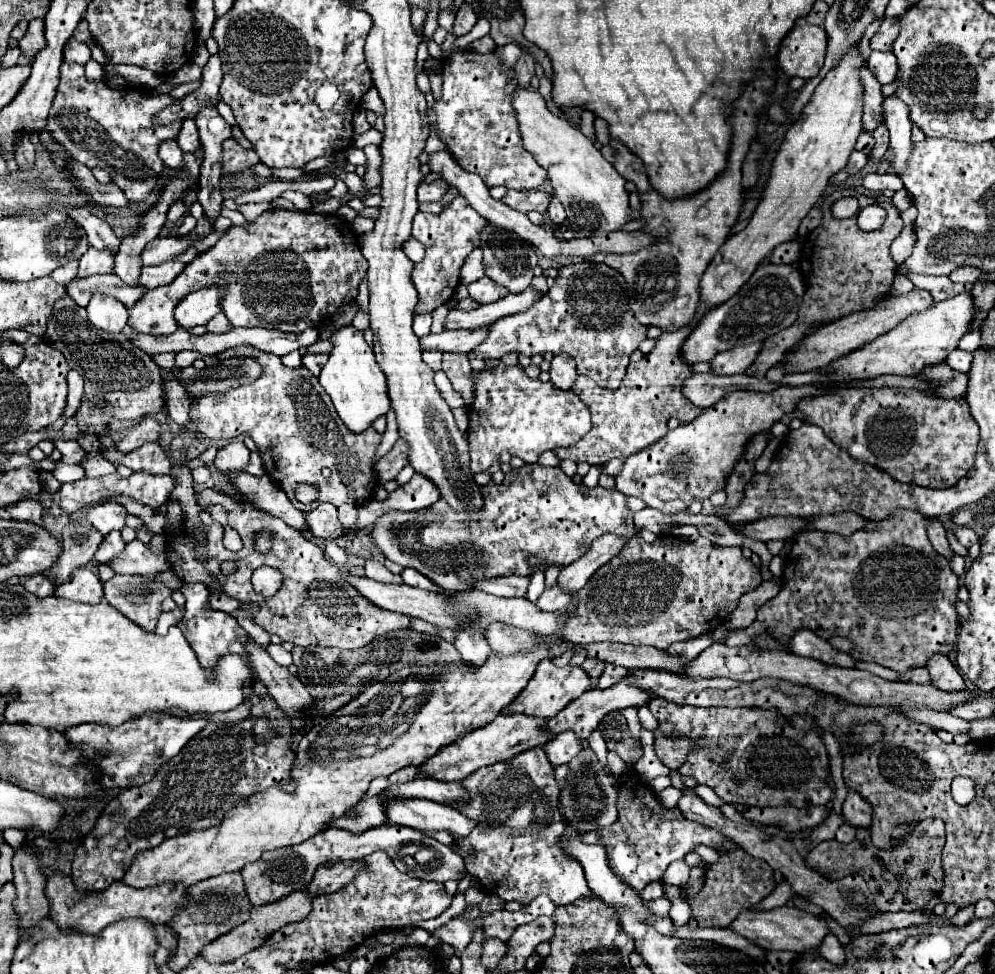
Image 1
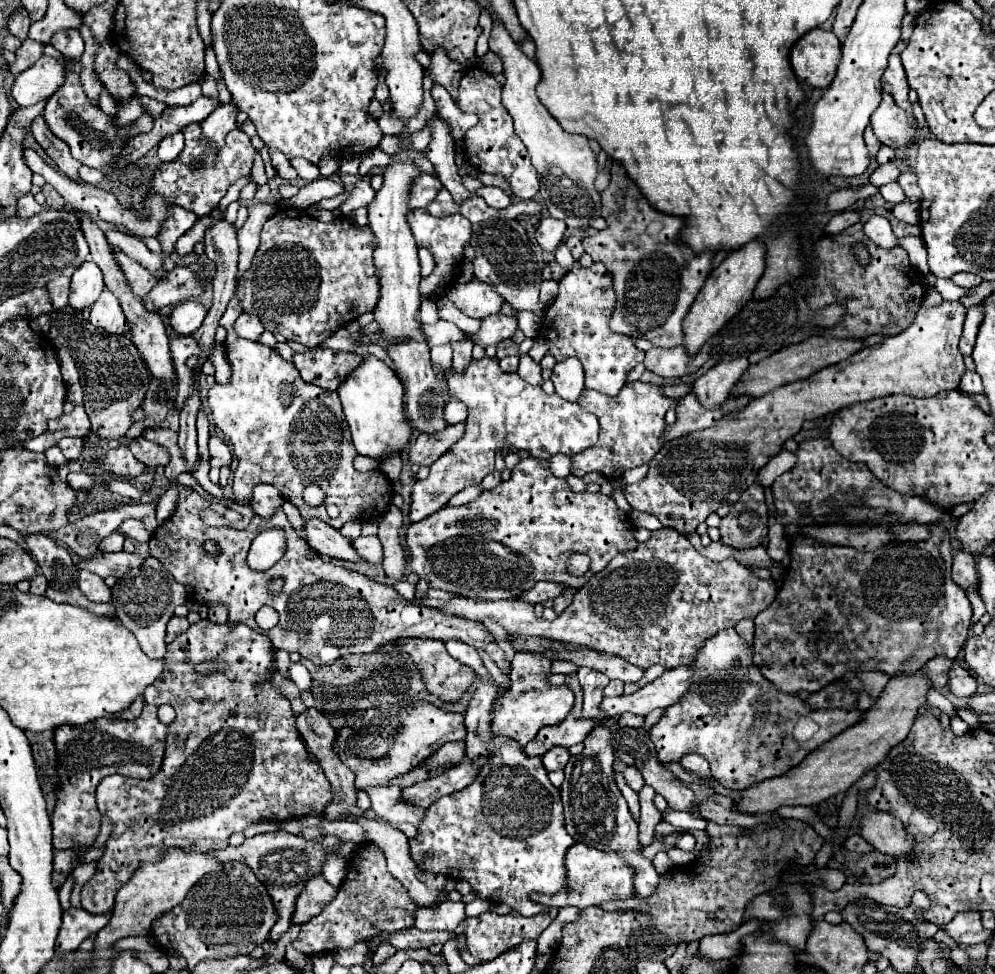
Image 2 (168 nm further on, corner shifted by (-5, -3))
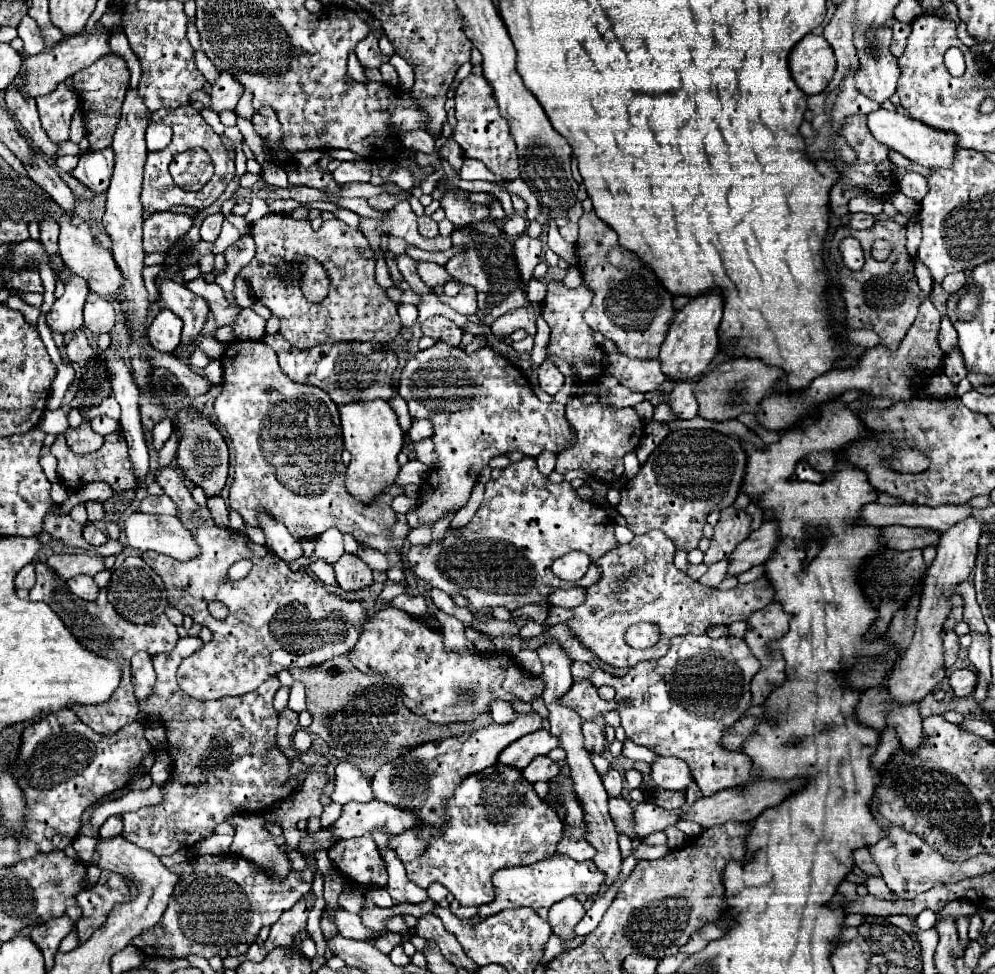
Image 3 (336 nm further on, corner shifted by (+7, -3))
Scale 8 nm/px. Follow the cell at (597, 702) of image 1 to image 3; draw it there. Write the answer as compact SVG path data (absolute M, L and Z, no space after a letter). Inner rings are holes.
M539 729L539 731L533 731L531 735L525 735L523 739L517 739L515 743L511 743L507 747L507 751L503 751L503 755L499 755L499 761L507 763L511 767L525 769L535 755L547 755L557 745L559 745L559 737L555 737L547 729Z

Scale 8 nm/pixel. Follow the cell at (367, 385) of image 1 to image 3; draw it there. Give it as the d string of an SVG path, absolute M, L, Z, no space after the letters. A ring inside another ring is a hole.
M385 399L353 401L347 405L339 405L339 415L343 443L345 449L351 453L351 463L345 473L345 485L351 495L355 495L363 503L369 503L371 499L375 499L375 495L383 493L399 473L397 455L405 445L403 429L399 427L397 415Z

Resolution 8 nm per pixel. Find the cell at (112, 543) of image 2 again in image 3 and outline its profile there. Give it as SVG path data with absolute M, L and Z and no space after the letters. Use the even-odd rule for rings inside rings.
M87 525L87 527L83 529L83 539L85 539L89 545L95 545L95 547L99 547L99 545L103 545L103 543L109 541L109 537L107 537L103 531L99 531L97 527L93 527L93 525Z

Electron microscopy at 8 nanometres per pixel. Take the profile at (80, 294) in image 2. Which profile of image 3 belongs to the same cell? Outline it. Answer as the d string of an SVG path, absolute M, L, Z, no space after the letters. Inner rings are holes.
M69 275L65 281L65 293L53 303L47 315L47 325L53 331L67 333L83 325L83 303L87 299L89 287L79 275Z

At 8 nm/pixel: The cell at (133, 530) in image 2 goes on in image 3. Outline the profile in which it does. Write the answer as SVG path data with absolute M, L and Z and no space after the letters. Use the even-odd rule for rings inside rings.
M131 513L123 523L123 531L127 545L139 551L157 551L179 561L191 559L199 551L191 533L173 515Z

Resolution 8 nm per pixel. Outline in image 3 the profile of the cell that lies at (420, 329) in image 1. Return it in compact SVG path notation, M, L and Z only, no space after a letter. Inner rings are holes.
M399 305L399 317L403 327L411 327L417 319L417 307L415 305Z

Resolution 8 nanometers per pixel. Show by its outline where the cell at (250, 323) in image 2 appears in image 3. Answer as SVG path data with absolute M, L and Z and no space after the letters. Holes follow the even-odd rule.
M245 307L245 309L241 309L241 313L233 325L233 331L239 339L259 341L265 335L265 319L261 319L251 307Z

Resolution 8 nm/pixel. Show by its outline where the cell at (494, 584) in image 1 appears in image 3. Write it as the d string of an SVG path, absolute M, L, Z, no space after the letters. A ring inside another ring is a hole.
M573 587L573 589L553 589L549 593L549 603L551 605L559 605L559 607L577 607L583 601L585 589L581 587Z

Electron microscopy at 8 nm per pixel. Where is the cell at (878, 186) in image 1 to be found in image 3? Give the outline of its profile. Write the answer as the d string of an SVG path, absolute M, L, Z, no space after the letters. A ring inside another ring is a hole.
M905 173L905 177L899 183L899 191L905 197L911 197L911 199L917 199L919 201L927 193L927 181L919 173Z

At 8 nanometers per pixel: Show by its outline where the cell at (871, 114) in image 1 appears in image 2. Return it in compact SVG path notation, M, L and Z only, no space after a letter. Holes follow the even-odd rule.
M883 93L883 101L879 109L871 115L871 127L877 139L891 149L897 149L897 147L905 149L915 145L921 139L915 123L909 123L905 111L899 109L891 99L891 95L887 93Z

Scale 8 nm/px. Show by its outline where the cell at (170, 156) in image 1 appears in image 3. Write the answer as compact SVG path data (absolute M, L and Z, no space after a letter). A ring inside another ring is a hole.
M149 123L147 127L147 149L161 151L171 143L171 127L161 123Z

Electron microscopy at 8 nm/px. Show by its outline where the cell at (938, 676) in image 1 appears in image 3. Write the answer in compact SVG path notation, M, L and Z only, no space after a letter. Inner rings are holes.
M955 669L949 675L949 683L951 683L951 689L955 691L957 697L967 697L975 689L977 675L973 671L969 671L969 669Z

